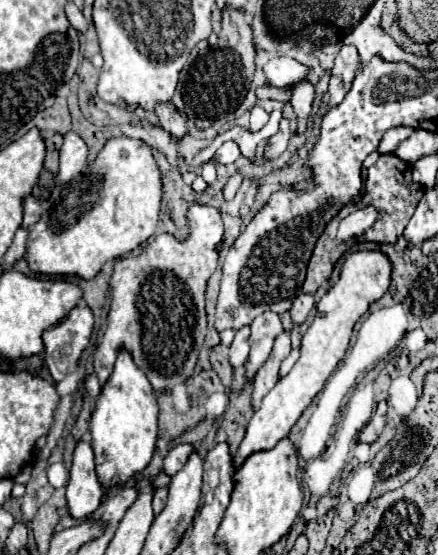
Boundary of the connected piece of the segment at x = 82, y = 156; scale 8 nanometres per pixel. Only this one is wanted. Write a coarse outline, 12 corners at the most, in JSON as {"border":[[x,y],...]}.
{"border":[[74,131],[64,135],[56,179],[68,183],[84,169],[86,143]]}

